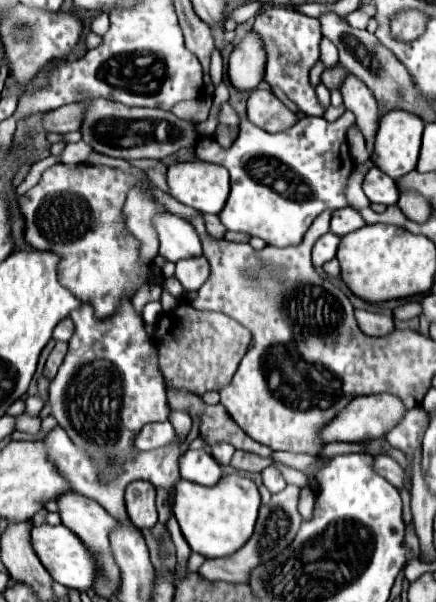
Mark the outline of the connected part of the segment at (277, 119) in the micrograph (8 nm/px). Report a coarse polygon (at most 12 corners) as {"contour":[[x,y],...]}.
{"contour":[[271,90],[251,92],[247,116],[281,132],[297,116]]}

